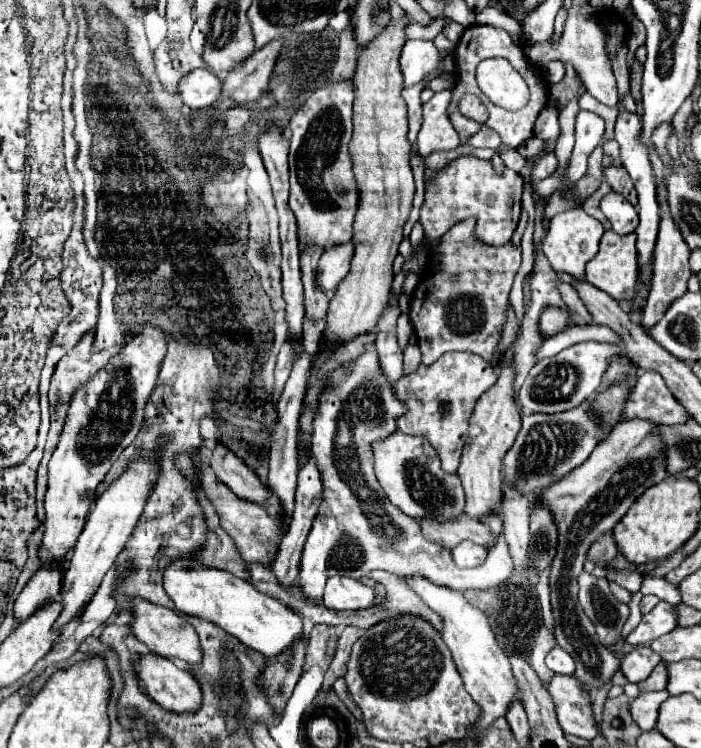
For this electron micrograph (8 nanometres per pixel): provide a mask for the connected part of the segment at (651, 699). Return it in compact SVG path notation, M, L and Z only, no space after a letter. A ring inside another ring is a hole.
M663 690L663 692L645 692L645 694L639 694L635 700L631 700L629 712L631 712L631 718L637 722L637 726L641 730L655 728L657 706L665 698L669 698L669 692L667 690Z

